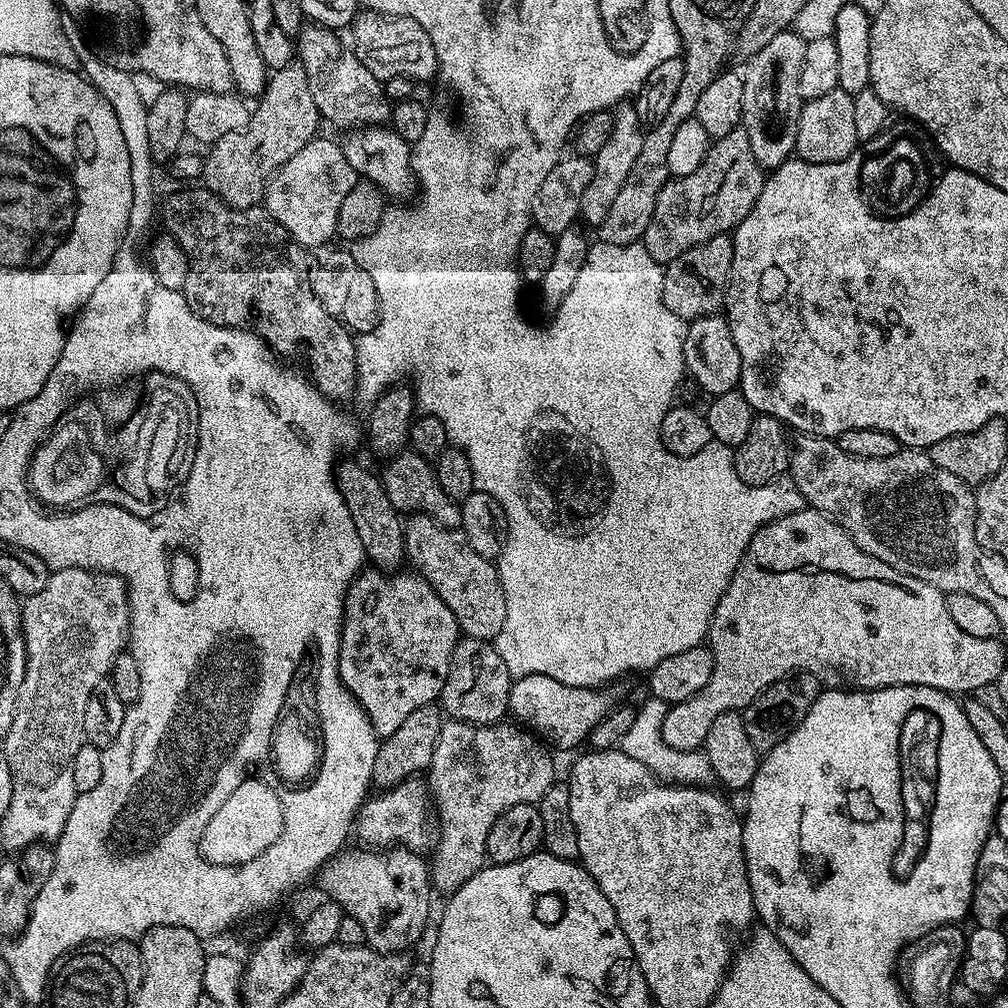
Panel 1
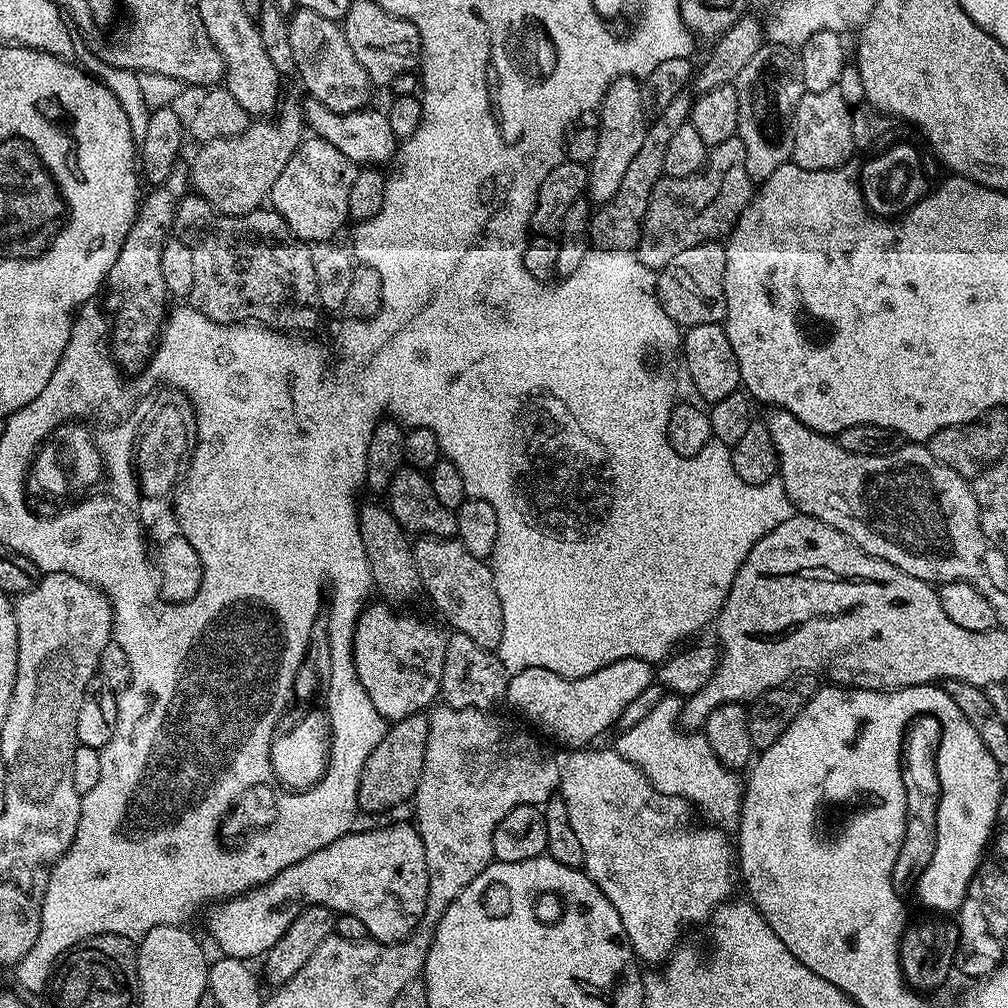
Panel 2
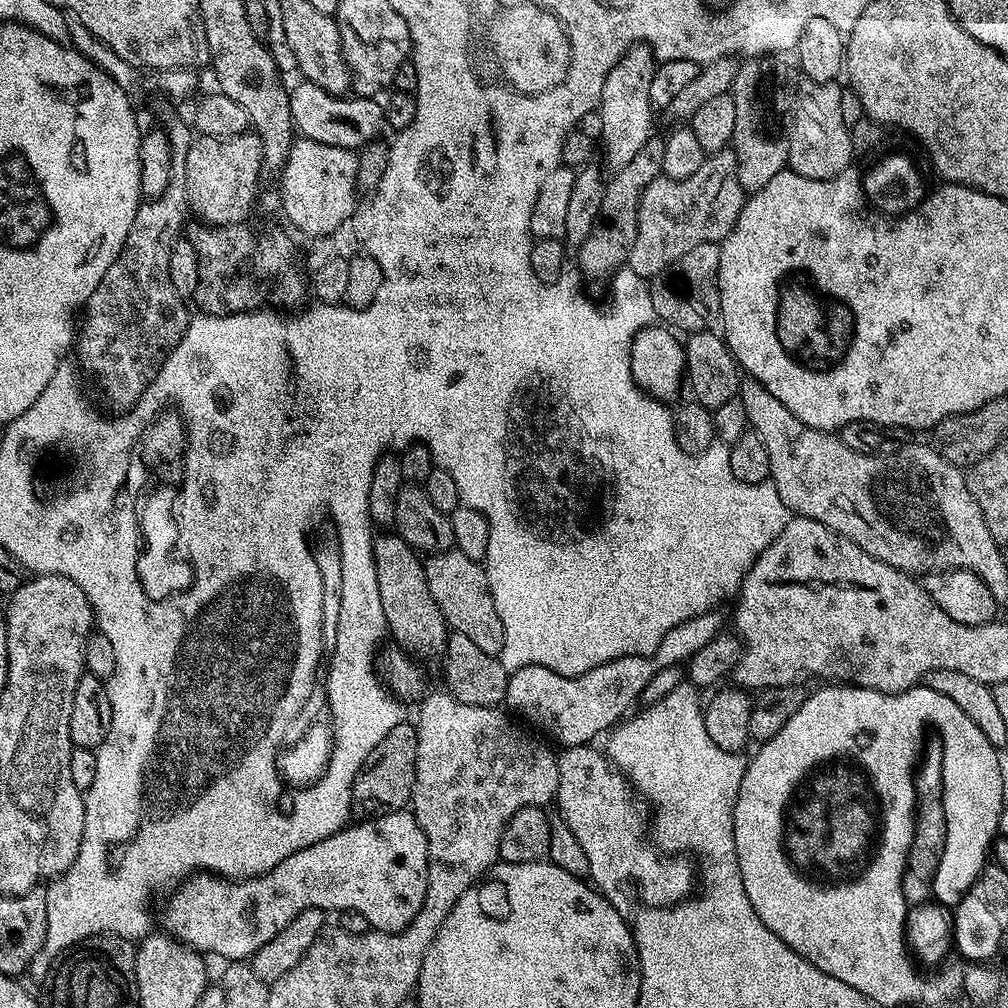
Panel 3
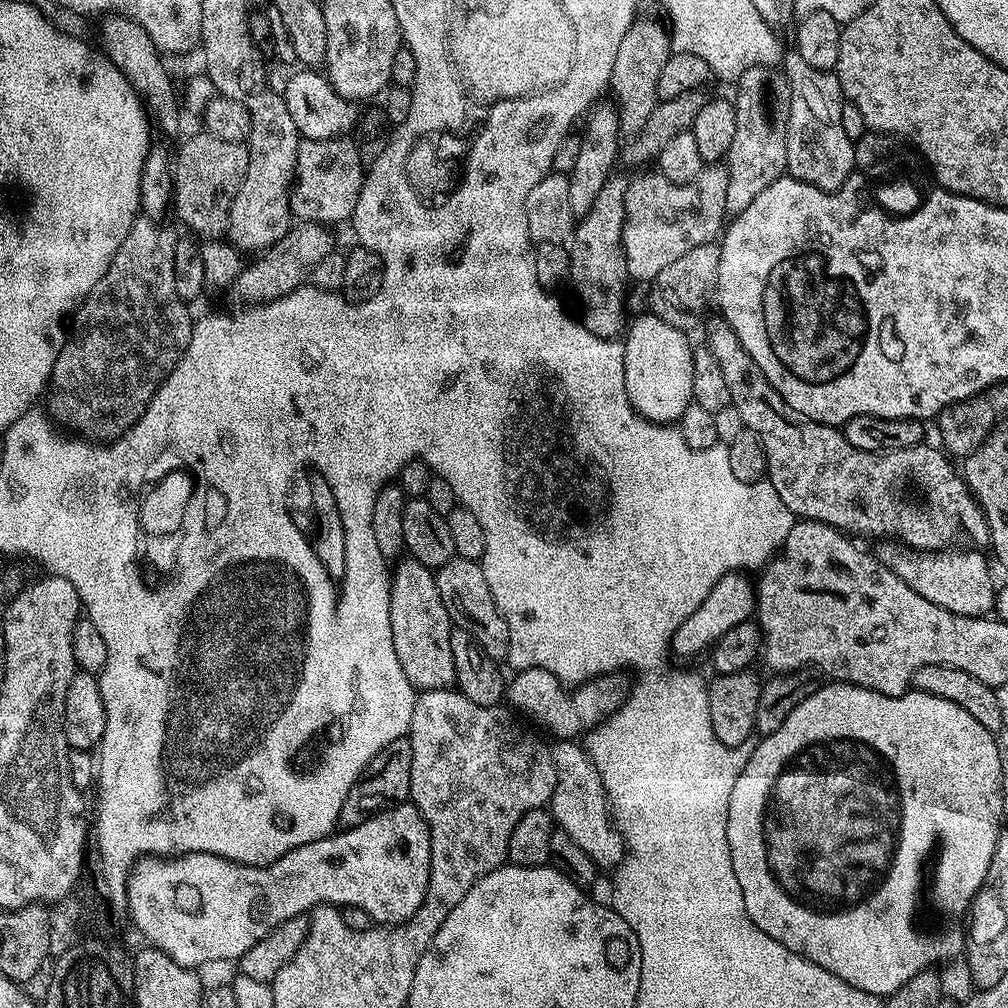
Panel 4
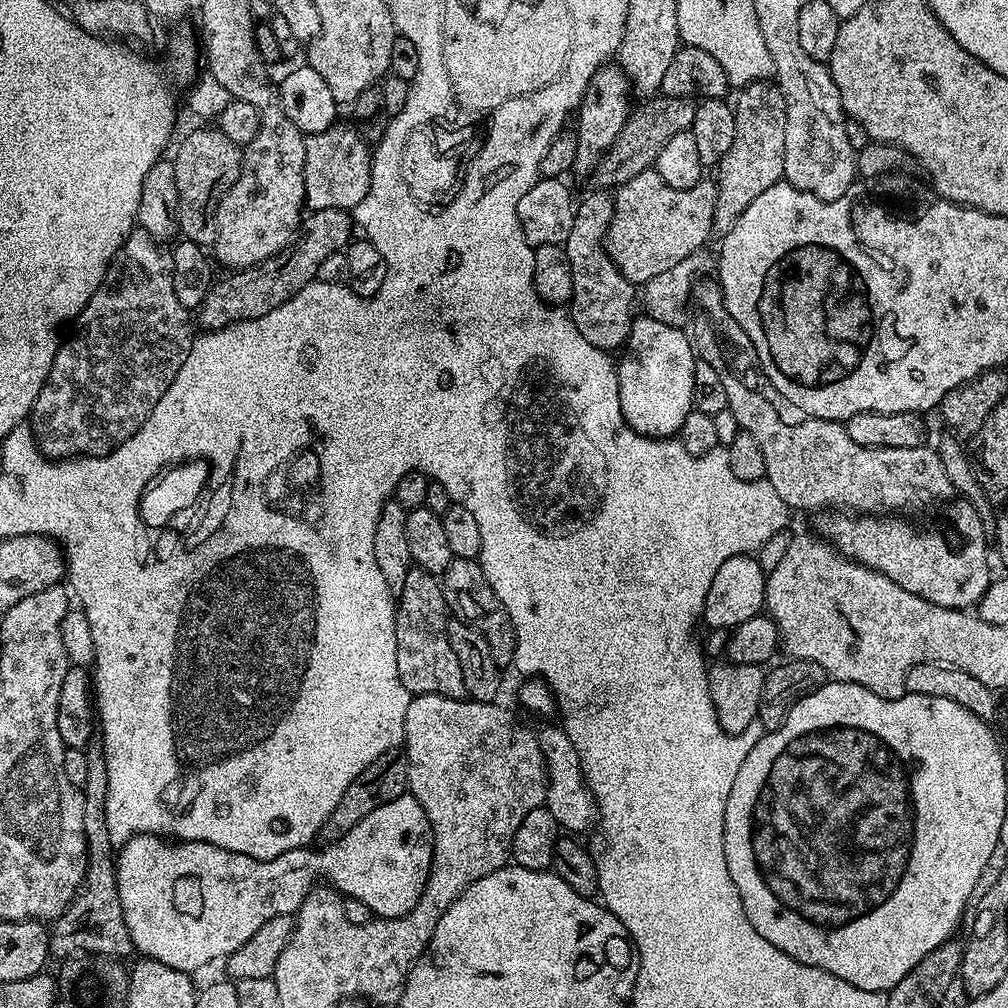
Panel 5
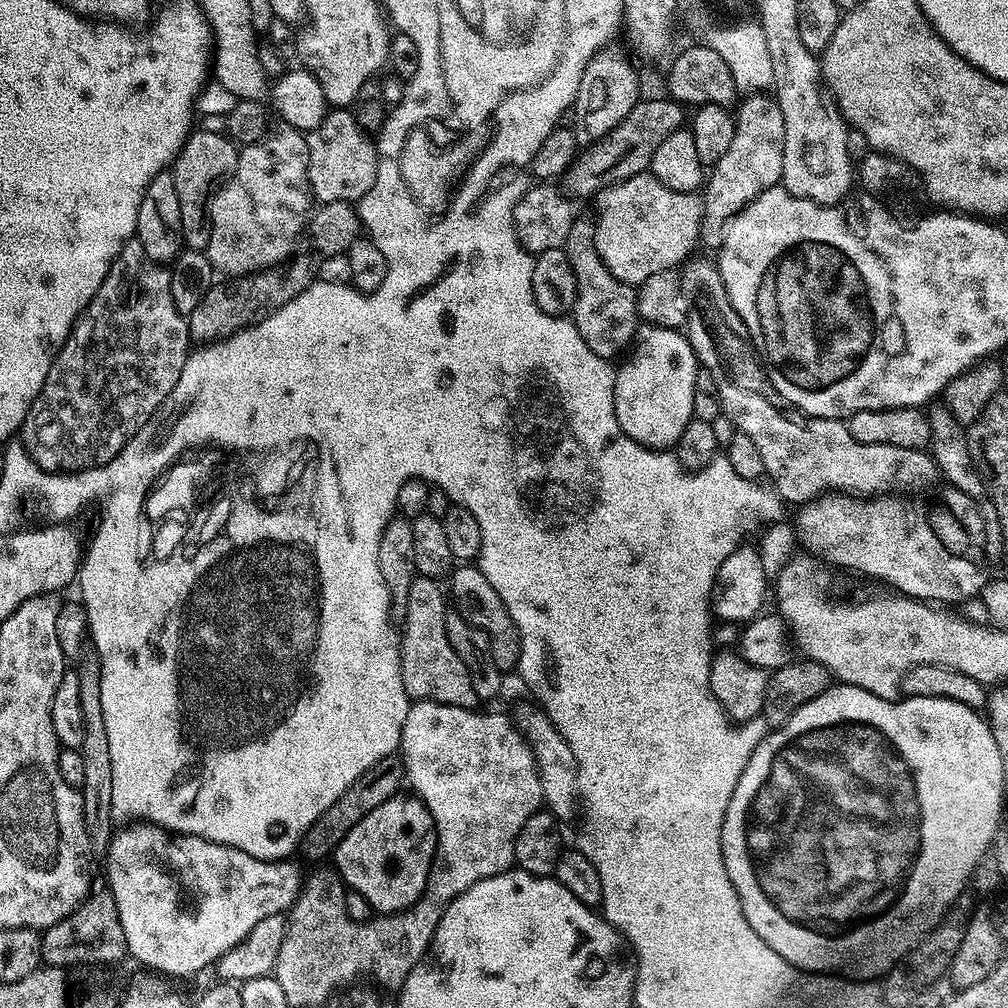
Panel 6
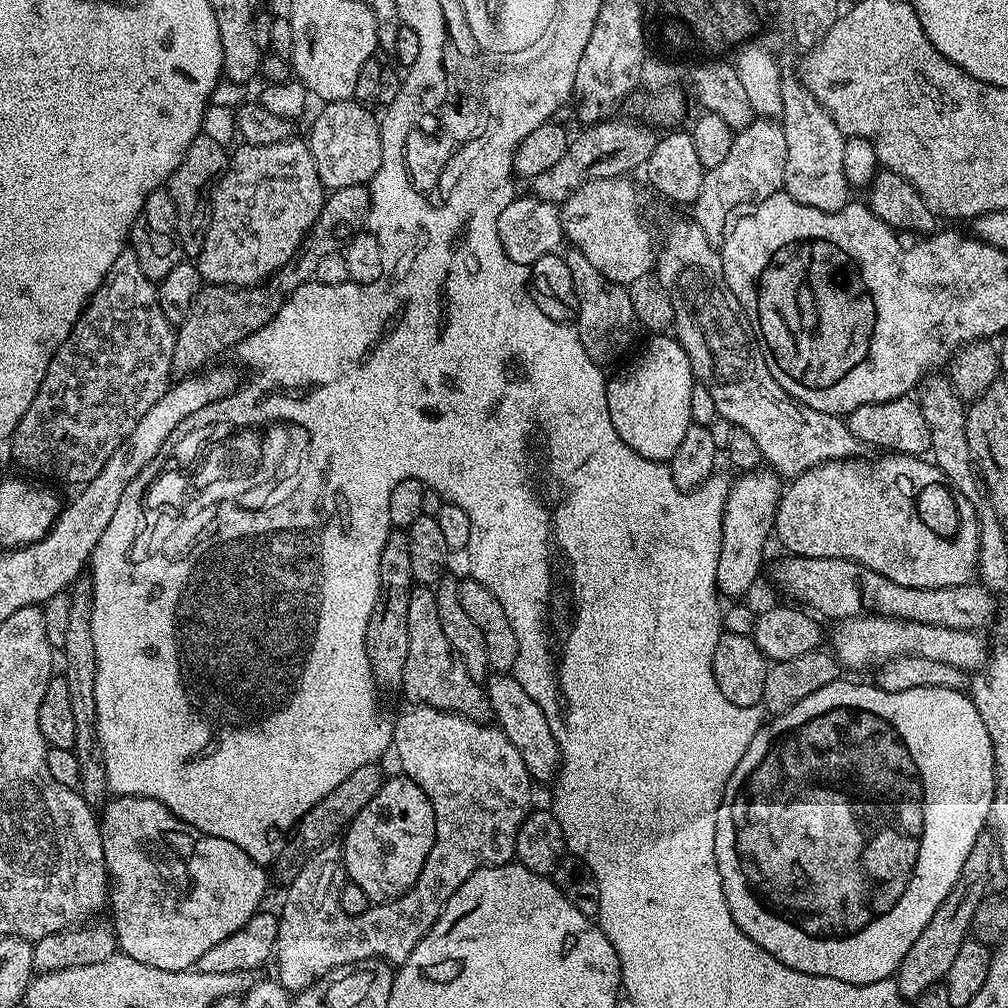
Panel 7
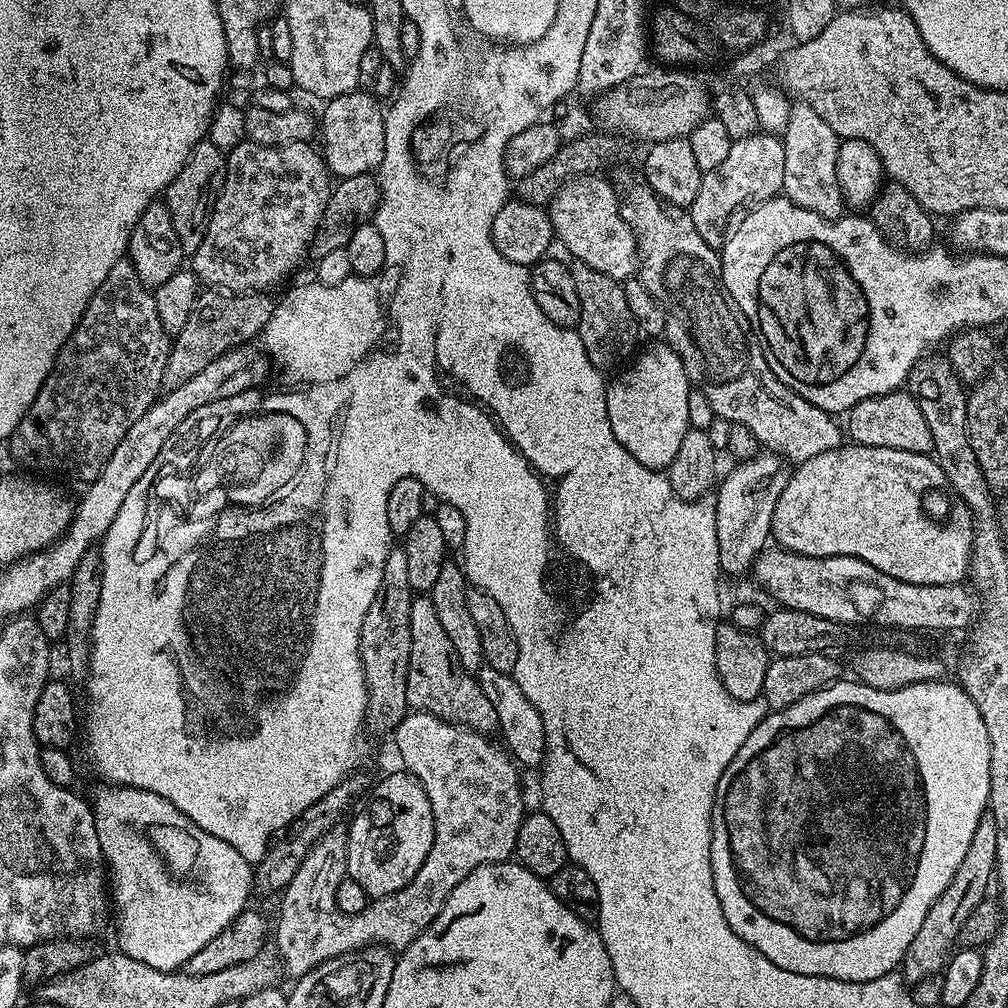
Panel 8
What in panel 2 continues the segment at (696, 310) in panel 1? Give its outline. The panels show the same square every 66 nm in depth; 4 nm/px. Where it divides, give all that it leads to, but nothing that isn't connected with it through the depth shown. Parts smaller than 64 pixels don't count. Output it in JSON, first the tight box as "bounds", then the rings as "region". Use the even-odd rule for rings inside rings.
{"bounds":[656,240,726,330],"region":[[[708,240],[705,244],[690,246],[690,250],[682,250],[670,262],[659,269],[656,278],[656,297],[660,299],[662,310],[670,314],[670,318],[681,329],[687,330],[703,324],[718,324],[726,317],[726,294],[724,293],[724,279],[726,278],[726,247],[723,243]]]}

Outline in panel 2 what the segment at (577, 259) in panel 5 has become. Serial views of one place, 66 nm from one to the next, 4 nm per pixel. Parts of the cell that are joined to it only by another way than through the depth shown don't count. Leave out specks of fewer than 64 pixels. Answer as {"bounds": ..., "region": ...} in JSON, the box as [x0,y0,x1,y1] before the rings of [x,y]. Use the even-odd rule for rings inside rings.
{"bounds":[590,94,693,252],"region":[[[688,94],[676,96],[674,102],[670,102],[670,106],[666,106],[666,110],[662,110],[662,114],[647,125],[642,146],[639,147],[638,154],[631,159],[630,166],[622,177],[622,186],[618,187],[618,192],[611,201],[601,203],[595,209],[590,229],[595,247],[630,252],[639,245],[646,210],[650,206],[650,194],[654,194],[654,186],[665,177],[666,150],[672,135],[683,124],[689,123],[692,101],[693,97]]]}

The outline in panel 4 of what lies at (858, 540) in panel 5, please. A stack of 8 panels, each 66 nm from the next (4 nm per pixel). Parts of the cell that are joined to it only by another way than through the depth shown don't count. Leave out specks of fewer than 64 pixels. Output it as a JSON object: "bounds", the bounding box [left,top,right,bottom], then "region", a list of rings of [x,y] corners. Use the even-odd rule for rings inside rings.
{"bounds":[879,542,997,616],"region":[[[895,542],[881,543],[879,548],[879,560],[894,570],[910,590],[918,590],[926,602],[934,602],[934,606],[942,606],[942,610],[963,616],[988,616],[993,611],[997,589],[992,588],[992,572],[978,553],[981,551],[959,552],[961,549],[953,546],[943,552],[917,552]]]}

